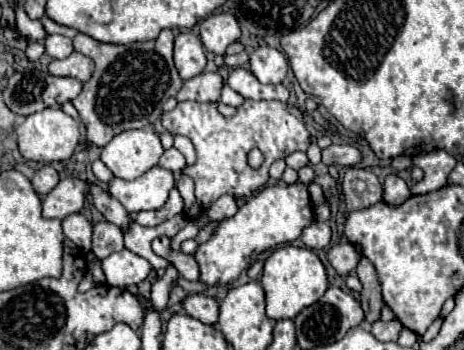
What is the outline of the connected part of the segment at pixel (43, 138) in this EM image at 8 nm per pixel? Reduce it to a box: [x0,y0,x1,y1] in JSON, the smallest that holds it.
[17,109,79,163]

